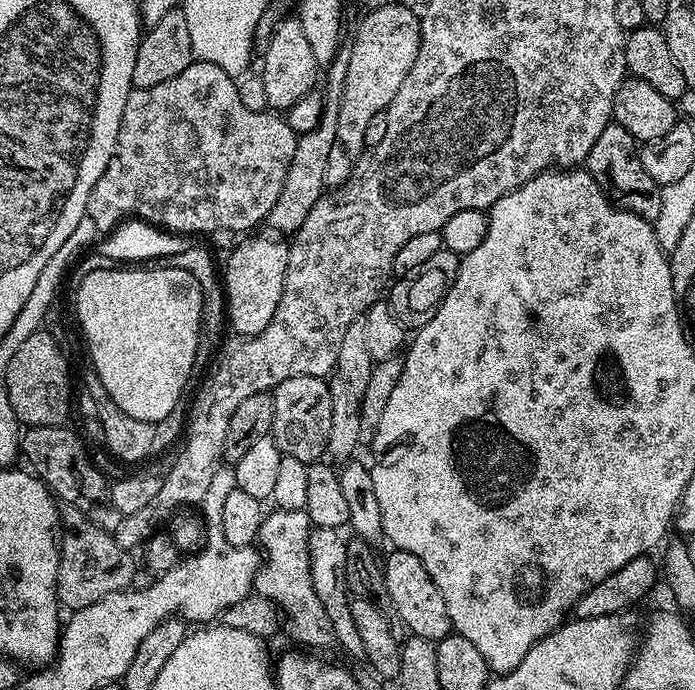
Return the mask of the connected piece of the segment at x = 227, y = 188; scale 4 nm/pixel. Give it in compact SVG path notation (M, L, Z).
M193 59L192 64L186 66L186 70L182 70L182 74L170 78L170 82L158 82L158 86L153 88L132 89L126 98L126 110L122 114L122 126L118 130L116 139L116 152L110 158L102 178L98 178L94 190L90 190L86 215L94 218L94 226L97 233L100 234L112 232L117 225L129 218L139 218L158 228L177 234L244 232L247 228L254 227L255 224L263 225L267 221L274 202L278 202L278 198L282 194L284 179L292 165L297 139L298 133L288 125L287 119L283 115L272 110L255 112L247 108L240 97L239 83L230 74L226 74L226 70L222 70L222 66L214 66L205 60Z

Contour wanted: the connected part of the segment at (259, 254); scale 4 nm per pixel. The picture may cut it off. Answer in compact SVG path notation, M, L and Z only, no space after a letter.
M256 236L253 240L242 241L229 254L224 272L222 268L226 320L236 336L257 336L270 326L270 318L274 318L274 310L278 310L288 265L288 244L272 236Z

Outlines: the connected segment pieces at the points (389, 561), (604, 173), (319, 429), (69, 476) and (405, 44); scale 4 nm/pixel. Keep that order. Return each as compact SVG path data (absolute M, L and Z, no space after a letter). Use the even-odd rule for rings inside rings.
M399 550L389 551L389 556L383 557L384 581L390 594L391 611L395 619L408 627L409 633L418 638L438 641L453 635L450 613L446 610L446 602L438 586L434 586L434 578L426 574L426 566L414 558L414 554Z
M613 122L606 126L606 130L602 130L598 142L594 142L590 149L586 170L617 208L638 214L649 222L655 222L658 218L658 210L662 210L661 185L656 184L650 174L646 174L640 161L638 141L622 125Z
M299 376L286 378L272 392L274 402L274 422L272 423L271 437L280 447L283 455L298 460L306 465L317 463L327 453L328 439L330 438L330 402L332 389L329 381L322 376Z
M55 424L25 427L20 438L20 451L23 459L28 459L27 467L44 481L53 496L63 503L65 500L66 503L73 504L76 510L83 513L93 524L105 530L115 530L120 525L122 515L109 503L109 481L104 481L103 474L88 457L83 442L68 429L68 426Z
M389 2L381 8L372 8L369 16L356 28L356 37L348 50L350 67L346 72L346 82L340 109L338 110L338 134L334 146L330 149L330 158L326 165L325 185L335 190L345 184L352 176L354 166L362 159L366 151L366 129L374 114L387 112L394 94L402 90L414 58L418 58L420 49L420 16L403 2Z

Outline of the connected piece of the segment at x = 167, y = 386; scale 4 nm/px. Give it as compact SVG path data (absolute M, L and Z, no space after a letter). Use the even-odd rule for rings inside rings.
M106 266L110 268L96 268L93 272L88 272L80 280L80 285L76 288L76 316L80 319L80 328L84 331L84 340L88 343L88 356L92 359L91 371L98 374L102 386L106 386L106 394L118 406L118 410L126 410L130 418L138 418L142 422L158 423L170 410L174 410L176 404L181 403L180 395L184 392L184 387L188 384L188 379L194 376L192 367L194 366L195 351L198 349L199 320L202 314L203 294L201 286L194 276L182 269L158 269L144 270L141 266Z

